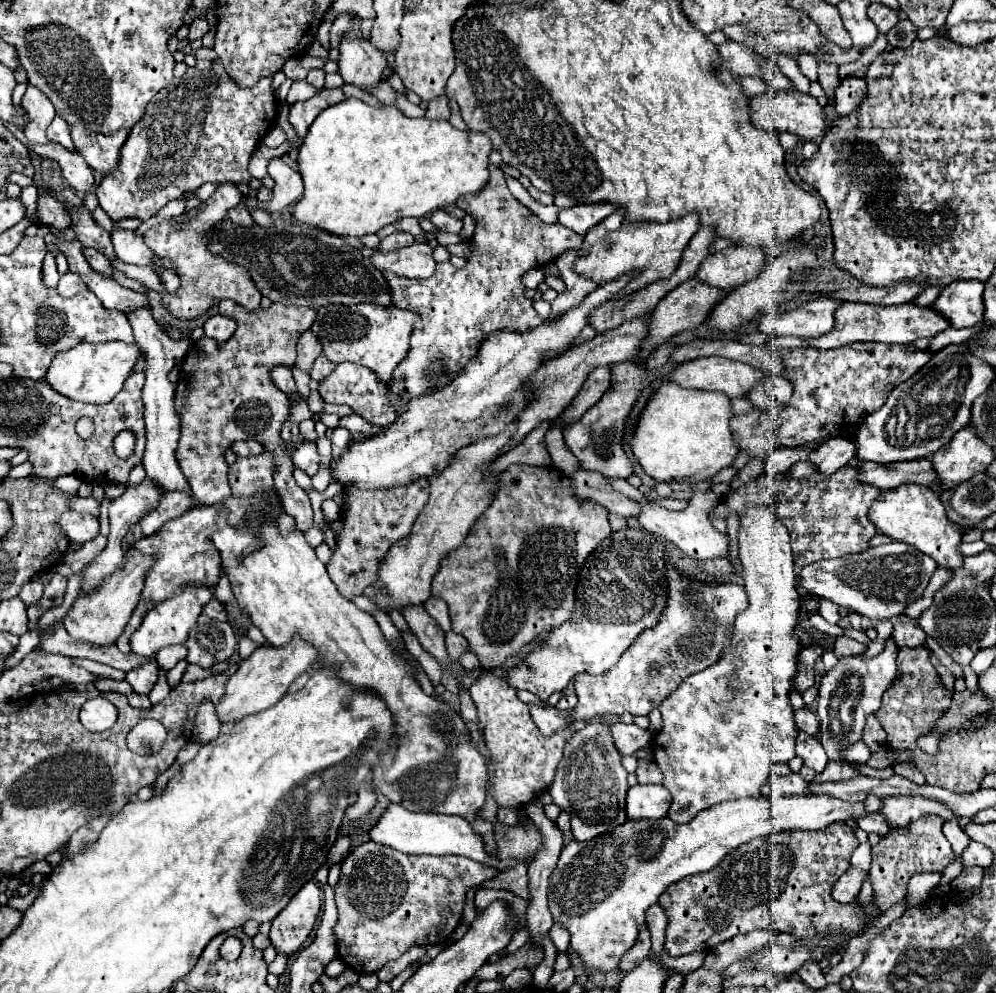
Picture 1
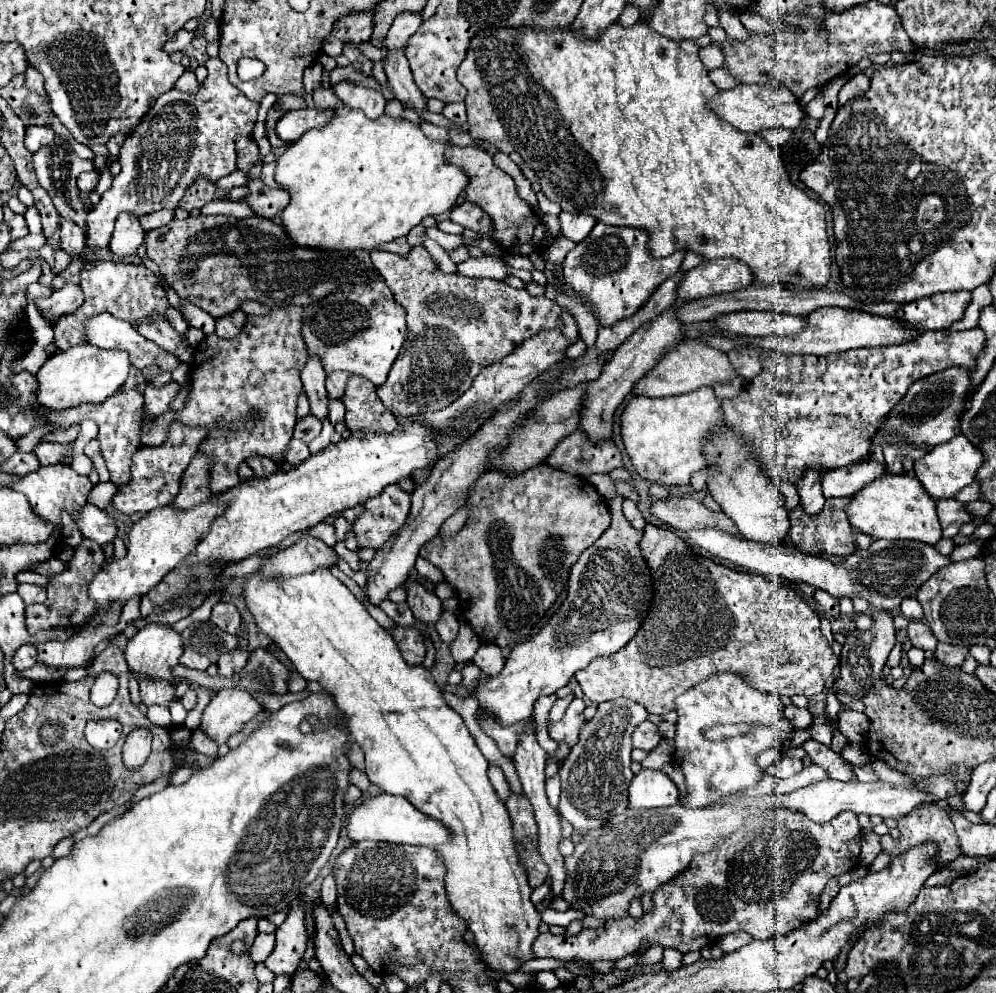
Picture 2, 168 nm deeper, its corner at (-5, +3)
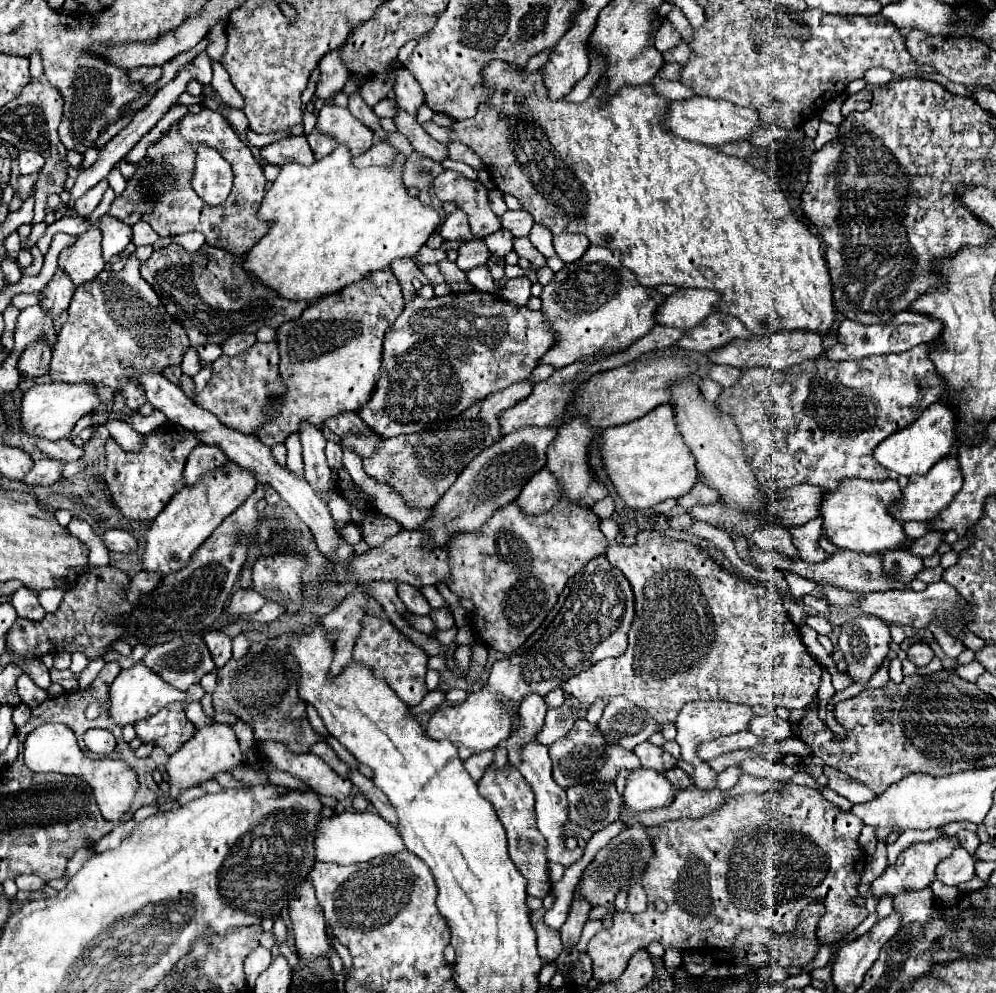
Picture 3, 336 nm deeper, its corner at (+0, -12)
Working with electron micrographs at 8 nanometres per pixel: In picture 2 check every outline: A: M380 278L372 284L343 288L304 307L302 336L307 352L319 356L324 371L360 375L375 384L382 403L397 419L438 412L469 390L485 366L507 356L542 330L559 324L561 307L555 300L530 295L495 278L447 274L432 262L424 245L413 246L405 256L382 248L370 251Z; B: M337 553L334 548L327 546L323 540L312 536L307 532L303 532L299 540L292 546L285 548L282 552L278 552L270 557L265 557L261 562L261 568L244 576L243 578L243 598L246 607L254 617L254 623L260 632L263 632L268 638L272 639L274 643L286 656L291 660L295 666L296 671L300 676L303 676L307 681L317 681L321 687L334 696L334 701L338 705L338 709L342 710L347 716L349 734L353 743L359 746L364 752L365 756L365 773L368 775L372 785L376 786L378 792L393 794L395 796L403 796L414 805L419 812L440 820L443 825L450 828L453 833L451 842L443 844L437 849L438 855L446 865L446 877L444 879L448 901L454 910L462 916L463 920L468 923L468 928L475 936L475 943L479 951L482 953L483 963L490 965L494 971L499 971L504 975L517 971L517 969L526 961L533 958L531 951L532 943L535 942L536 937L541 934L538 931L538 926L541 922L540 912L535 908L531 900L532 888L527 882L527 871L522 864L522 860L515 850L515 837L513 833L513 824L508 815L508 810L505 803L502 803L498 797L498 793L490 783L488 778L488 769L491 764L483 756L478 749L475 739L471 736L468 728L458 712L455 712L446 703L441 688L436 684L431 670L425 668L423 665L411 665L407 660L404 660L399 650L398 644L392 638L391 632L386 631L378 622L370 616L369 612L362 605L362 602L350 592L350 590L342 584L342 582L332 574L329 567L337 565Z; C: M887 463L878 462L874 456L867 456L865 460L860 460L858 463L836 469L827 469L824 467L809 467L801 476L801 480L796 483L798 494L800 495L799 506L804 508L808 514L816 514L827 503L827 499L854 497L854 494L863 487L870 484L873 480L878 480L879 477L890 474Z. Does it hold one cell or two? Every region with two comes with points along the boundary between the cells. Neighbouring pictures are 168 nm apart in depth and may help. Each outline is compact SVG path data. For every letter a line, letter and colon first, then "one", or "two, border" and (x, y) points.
A: two, border (380, 278), (403, 308), (407, 329), (405, 340), (386, 379), (376, 386)
B: two, border (328, 567), (319, 566), (297, 575), (278, 576), (265, 576), (260, 572), (260, 568)
C: two, border (831, 470), (821, 478), (820, 482), (822, 495), (826, 499)

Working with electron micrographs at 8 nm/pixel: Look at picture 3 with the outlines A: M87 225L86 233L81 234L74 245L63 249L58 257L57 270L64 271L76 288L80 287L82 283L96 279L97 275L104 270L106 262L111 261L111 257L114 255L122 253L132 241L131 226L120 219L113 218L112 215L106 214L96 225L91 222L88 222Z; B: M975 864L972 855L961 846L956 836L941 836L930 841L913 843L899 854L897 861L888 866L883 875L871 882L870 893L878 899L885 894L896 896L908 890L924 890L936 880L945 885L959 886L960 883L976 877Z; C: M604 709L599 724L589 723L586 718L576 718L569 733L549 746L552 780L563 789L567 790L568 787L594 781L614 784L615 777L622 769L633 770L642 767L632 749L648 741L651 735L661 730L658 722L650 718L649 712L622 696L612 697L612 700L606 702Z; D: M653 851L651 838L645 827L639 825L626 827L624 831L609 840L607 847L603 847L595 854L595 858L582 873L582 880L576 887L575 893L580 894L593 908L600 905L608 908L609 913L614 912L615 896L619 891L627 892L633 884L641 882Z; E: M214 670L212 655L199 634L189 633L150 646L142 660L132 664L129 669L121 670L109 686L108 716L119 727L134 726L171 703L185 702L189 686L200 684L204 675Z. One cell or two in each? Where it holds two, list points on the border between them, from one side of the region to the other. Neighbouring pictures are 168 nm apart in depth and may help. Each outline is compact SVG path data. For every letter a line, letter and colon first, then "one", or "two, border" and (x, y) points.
A: two, border (99, 223), (101, 256), (105, 262)
B: two, border (960, 846), (935, 867), (936, 879)
C: two, border (598, 724), (598, 729), (609, 742), (615, 742), (621, 747), (631, 750)
D: one
E: two, border (142, 660), (149, 669), (166, 682), (185, 692)

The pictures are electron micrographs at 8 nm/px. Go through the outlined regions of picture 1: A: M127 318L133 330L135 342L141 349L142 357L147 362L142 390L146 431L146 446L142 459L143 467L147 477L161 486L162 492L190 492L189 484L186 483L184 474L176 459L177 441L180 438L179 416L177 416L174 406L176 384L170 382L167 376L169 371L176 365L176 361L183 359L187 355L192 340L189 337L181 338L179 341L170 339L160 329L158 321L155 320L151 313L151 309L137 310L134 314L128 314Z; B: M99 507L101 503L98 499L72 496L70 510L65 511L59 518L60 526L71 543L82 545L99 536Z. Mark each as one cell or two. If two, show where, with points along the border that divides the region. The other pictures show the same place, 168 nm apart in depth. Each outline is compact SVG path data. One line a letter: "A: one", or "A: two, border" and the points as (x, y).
A: one
B: two, border (70, 510), (88, 512), (98, 517)

